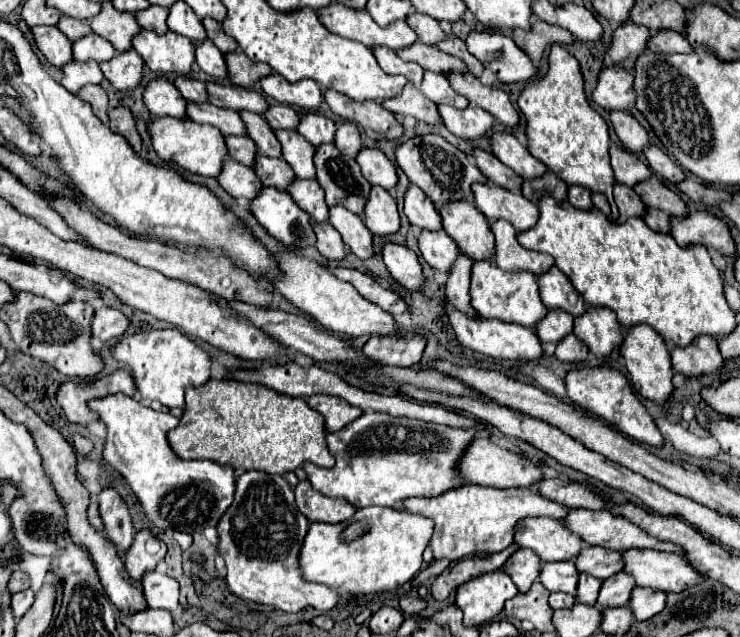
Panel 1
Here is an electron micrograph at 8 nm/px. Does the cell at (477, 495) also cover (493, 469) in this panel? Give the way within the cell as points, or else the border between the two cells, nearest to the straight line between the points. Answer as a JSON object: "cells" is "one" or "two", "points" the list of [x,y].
{"cells":"two","points":[[464,483],[498,489],[531,487]]}

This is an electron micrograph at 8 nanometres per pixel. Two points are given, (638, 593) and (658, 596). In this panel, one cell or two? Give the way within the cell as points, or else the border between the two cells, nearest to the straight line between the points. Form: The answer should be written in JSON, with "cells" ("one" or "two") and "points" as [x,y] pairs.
{"cells":"one","points":[[648,600]]}

